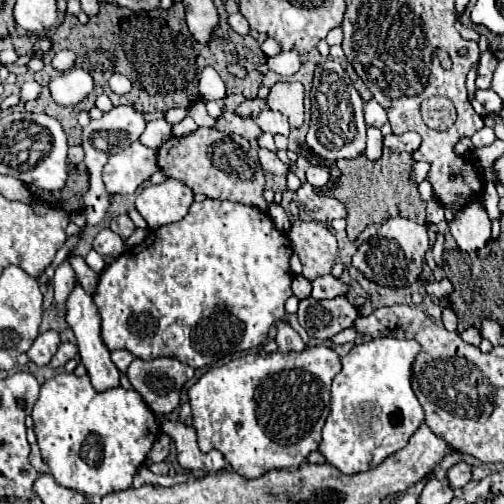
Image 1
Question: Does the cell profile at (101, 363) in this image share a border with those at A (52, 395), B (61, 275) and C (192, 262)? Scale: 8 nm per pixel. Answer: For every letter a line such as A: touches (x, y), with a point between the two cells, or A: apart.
A: touches (96, 388)
B: touches (66, 298)
C: touches (100, 325)

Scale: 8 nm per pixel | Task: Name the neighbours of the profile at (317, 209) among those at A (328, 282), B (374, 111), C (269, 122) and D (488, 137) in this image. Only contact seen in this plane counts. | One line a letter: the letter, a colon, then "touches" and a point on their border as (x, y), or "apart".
A: apart
B: apart
C: apart
D: apart

